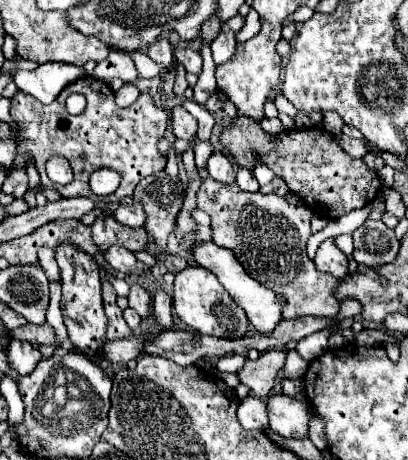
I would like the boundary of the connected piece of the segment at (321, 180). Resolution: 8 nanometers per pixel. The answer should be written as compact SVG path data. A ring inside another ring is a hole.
M240 116L238 122L220 136L220 144L240 166L246 166L250 170L254 168L256 152L274 174L286 180L294 196L298 196L314 214L330 220L340 218L356 208L364 208L378 196L378 190L382 186L378 174L370 170L364 160L354 160L352 156L348 156L326 130L284 130L276 136L270 136L262 132L258 122Z

